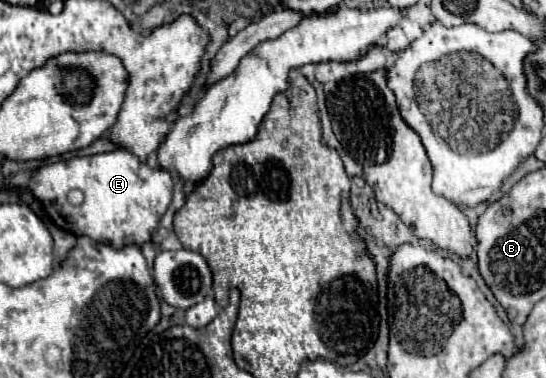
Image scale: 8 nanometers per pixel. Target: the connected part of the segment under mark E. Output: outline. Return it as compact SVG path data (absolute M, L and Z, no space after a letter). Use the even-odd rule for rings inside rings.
M113 150L43 166L31 178L29 190L39 200L45 214L59 228L75 236L87 236L95 242L113 242L113 246L121 246L121 242L137 242L137 246L143 246L153 240L159 220L171 204L173 176L139 162L127 150ZM71 190L83 192L85 200L81 206L69 204L67 194Z

